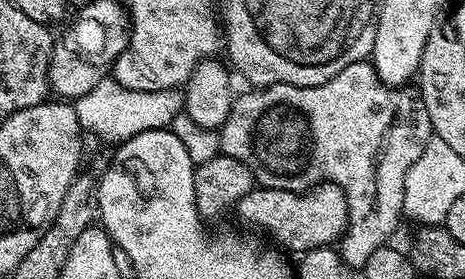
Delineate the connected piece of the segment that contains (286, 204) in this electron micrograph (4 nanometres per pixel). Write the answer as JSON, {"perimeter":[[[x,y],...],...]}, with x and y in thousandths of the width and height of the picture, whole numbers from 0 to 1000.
{"perimeter":[[[695,649],[649,692],[548,670],[514,717],[512,756],[527,803],[585,835],[611,896],[628,892],[637,914],[656,910],[677,889],[718,882],[746,832],[751,785],[742,685],[733,685],[712,649]]]}

